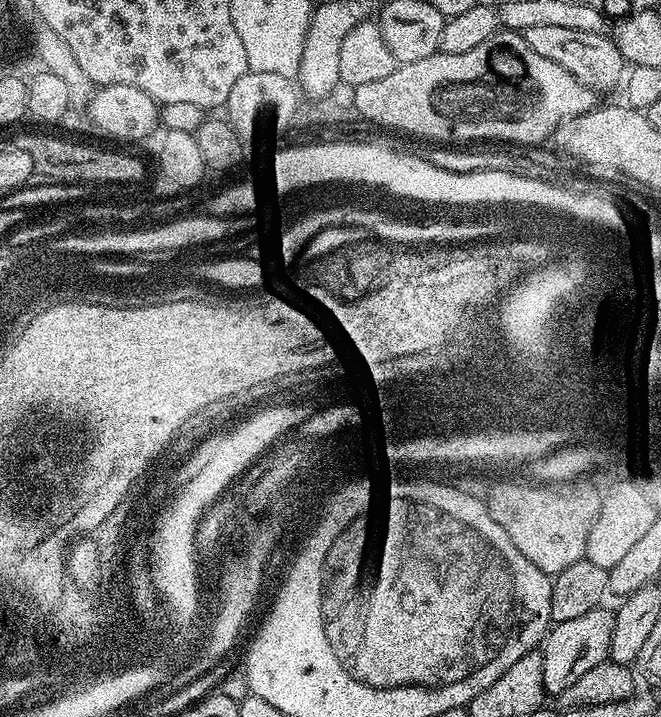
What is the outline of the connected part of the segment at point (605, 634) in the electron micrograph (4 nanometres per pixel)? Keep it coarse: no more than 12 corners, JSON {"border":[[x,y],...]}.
{"border":[[601,606],[553,623],[539,649],[559,698],[609,659],[615,617]]}

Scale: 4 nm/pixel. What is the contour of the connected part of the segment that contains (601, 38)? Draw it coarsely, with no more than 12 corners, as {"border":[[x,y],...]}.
{"border":[[530,26],[524,40],[593,90],[626,61],[604,32]]}

